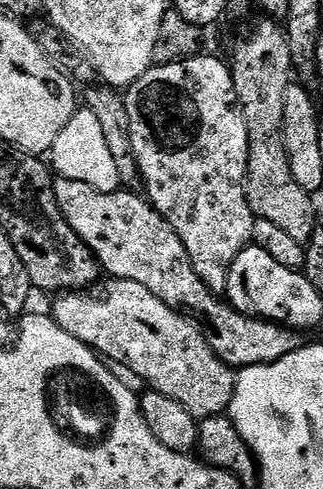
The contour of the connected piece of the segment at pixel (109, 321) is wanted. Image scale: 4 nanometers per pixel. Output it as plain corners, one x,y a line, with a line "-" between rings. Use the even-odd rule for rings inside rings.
120,280
108,284
102,298
88,298
90,295
85,292
62,293
51,309
53,321
109,362
121,362
131,372
139,372
146,387
179,400
194,418
204,420
224,415
233,399
237,375
234,367
217,358
200,325
163,304
143,284

